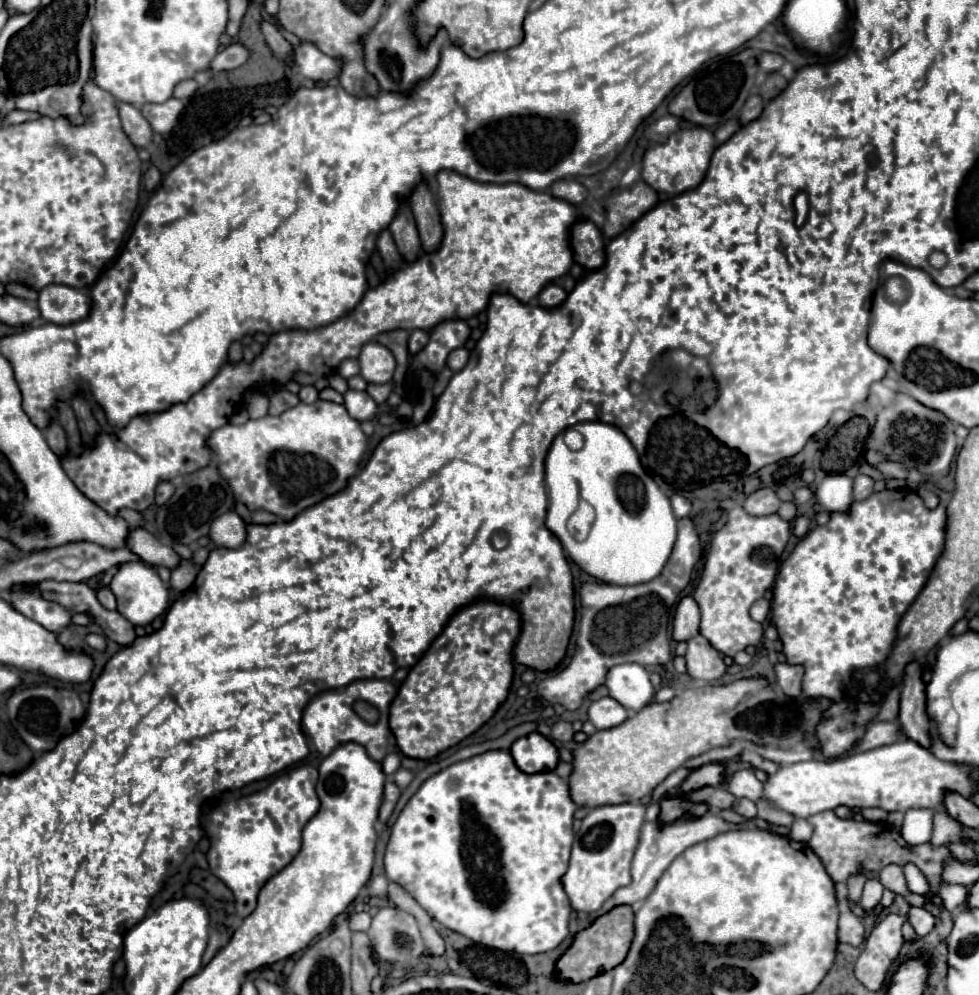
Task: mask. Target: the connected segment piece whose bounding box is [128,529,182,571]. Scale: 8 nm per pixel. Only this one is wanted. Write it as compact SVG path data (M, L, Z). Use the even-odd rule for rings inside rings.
M132 529L132 533L128 535L128 549L138 553L144 561L152 563L154 567L162 565L172 571L182 563L180 555L172 547L162 545L152 533L144 529Z

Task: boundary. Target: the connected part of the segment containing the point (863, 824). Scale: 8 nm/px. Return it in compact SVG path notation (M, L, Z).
M824 811L824 813L816 813L812 817L808 817L808 823L814 827L812 839L808 841L808 845L812 847L812 851L820 857L824 869L828 871L828 875L834 881L846 881L850 875L856 873L878 873L882 867L896 863L896 865L906 865L906 863L914 863L924 877L928 879L930 891L928 891L928 899L934 905L942 905L942 899L938 897L938 891L946 885L946 881L942 879L942 871L944 865L948 861L954 859L952 851L948 847L932 847L930 843L922 843L922 845L908 845L902 835L900 829L882 821L882 823L872 823L872 821L854 821L854 819L840 819L834 815L834 811Z

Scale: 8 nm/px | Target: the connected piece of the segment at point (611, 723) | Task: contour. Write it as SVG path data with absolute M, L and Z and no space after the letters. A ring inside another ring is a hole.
M612 697L596 699L588 707L588 719L594 723L596 729L616 727L624 723L628 717L630 717L630 711L624 709L618 701L612 701Z

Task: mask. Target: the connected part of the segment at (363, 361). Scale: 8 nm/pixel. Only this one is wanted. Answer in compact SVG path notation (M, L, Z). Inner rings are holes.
M380 343L364 345L358 361L360 361L360 375L368 383L388 383L388 381L392 381L396 361L384 345L380 345Z

